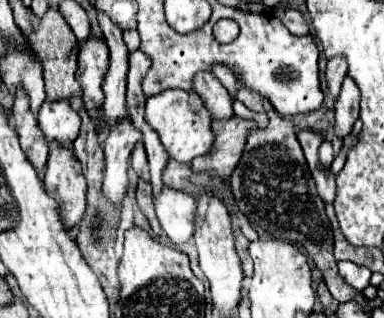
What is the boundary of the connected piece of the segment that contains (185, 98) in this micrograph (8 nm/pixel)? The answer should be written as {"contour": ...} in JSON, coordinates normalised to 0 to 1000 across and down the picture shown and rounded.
{"contour":[[[435,280],[388,305],[378,368],[388,393],[414,418],[440,494],[451,494],[466,513],[492,513],[508,494],[534,487],[560,443],[560,425],[549,412],[549,355],[534,343],[529,311],[508,286]]]}

